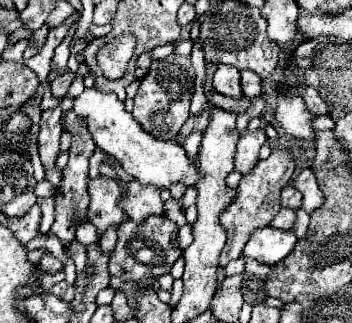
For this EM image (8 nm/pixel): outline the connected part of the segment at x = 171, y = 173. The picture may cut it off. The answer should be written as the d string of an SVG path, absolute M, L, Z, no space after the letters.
M86 88L76 100L72 108L80 118L86 120L88 130L94 138L94 144L112 156L124 172L134 176L140 184L150 184L158 190L168 190L174 182L182 182L184 186L194 186L200 179L200 175L194 170L194 164L190 162L188 154L174 146L174 142L162 142L154 136L150 136L138 122L132 118L130 112L124 110L124 104L114 98L114 94L98 92L96 88Z

